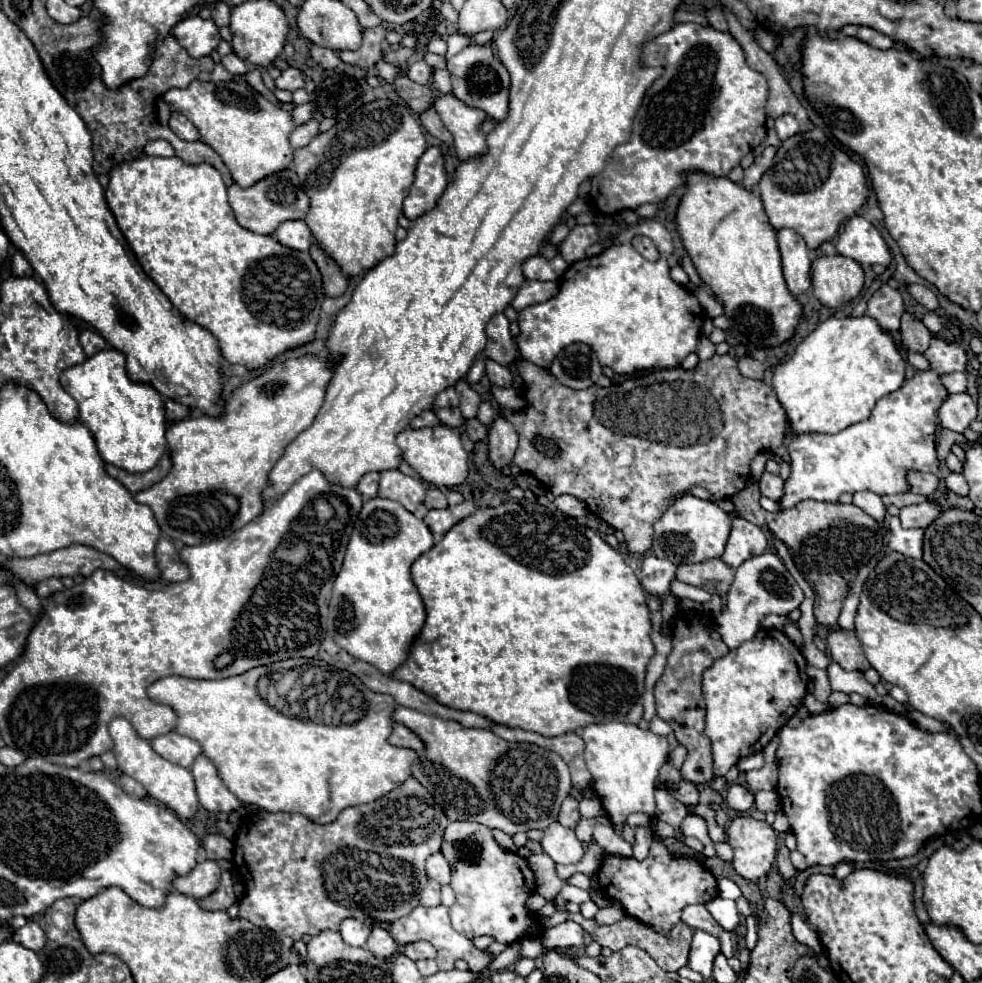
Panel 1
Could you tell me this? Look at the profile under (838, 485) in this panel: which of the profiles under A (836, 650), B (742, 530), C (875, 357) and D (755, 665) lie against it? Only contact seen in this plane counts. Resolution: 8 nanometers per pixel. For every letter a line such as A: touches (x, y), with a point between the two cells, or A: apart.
A: apart
B: apart
C: touches (852, 423)
D: apart

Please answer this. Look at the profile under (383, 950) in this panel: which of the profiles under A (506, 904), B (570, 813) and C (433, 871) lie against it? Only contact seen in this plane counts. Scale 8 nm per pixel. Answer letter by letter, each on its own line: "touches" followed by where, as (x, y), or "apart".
A: apart
B: apart
C: apart

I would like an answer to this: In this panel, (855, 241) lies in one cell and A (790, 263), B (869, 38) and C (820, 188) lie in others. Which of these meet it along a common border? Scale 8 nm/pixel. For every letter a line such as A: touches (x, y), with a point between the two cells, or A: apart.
A: apart
B: apart
C: touches (841, 225)

